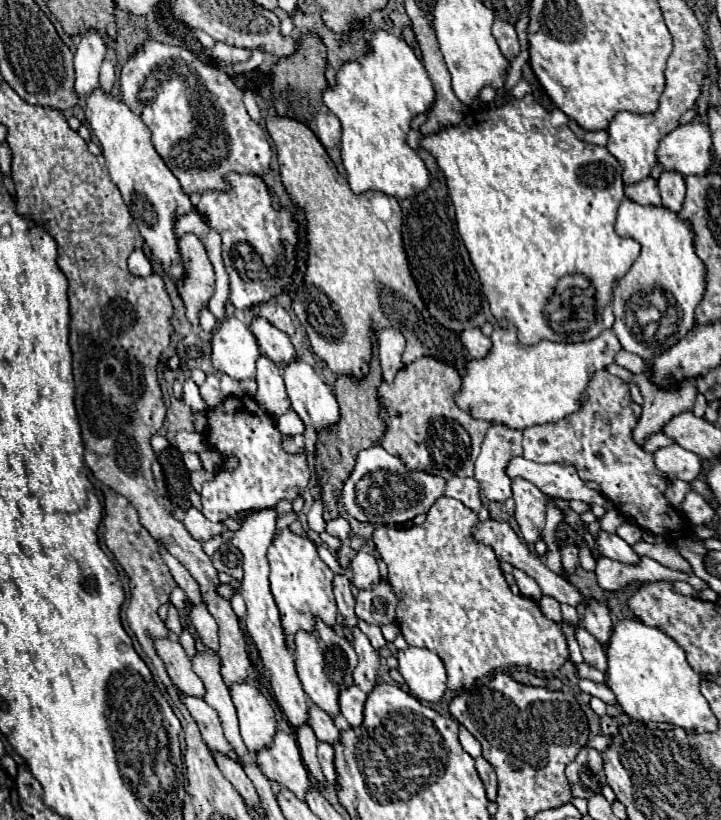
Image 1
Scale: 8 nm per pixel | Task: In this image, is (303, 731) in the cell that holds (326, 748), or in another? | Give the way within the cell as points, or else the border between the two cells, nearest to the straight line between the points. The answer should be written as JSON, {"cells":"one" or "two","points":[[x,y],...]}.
{"cells":"two","points":[[319,742],[317,744],[317,758],[327,783]]}

